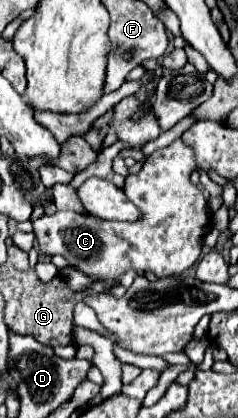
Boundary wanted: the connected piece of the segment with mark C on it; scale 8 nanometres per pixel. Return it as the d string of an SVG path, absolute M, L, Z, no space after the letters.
M175 139L169 147L157 149L149 155L147 163L137 175L129 175L125 181L125 195L141 211L143 219L133 223L101 221L93 215L79 215L71 211L57 211L33 221L33 233L41 253L59 253L71 267L89 275L101 277L107 287L117 285L117 277L133 269L143 273L151 269L157 277L181 275L193 267L201 255L201 239L209 231L209 215L205 211L205 197L201 189L191 183L191 173L199 165L193 161L193 149L181 139Z

